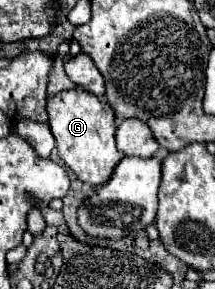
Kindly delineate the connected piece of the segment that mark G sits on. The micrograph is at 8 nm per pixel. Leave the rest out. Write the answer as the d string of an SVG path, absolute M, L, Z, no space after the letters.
M70 89L48 97L46 109L50 117L48 125L56 139L60 159L76 173L80 181L96 187L104 185L110 179L116 163L124 157L114 145L116 121L112 107L106 105L104 99L94 97L84 89Z

